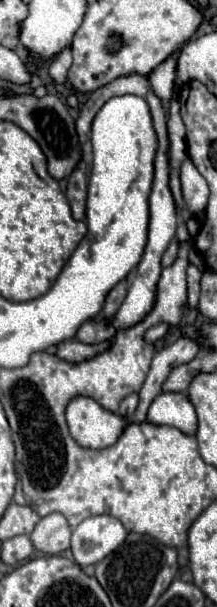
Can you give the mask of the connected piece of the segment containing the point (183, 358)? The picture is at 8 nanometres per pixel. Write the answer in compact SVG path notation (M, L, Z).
M179 338L177 342L173 342L171 346L163 348L161 352L157 352L153 356L151 362L151 370L147 374L147 380L139 392L139 406L137 412L129 418L131 422L145 422L149 404L155 400L155 396L159 396L159 388L163 386L163 380L167 380L167 372L171 372L171 368L177 368L179 364L187 364L191 362L199 352L199 344L191 338Z

